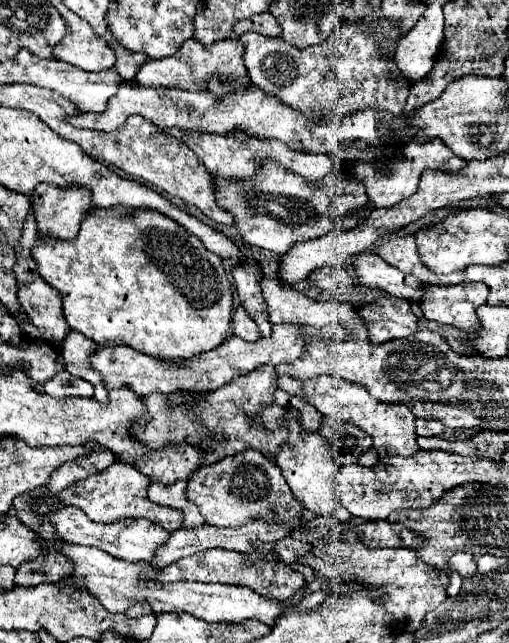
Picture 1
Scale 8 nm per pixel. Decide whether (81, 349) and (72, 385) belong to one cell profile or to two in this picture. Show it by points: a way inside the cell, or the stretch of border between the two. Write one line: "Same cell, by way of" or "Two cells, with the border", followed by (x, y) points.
Two cells, with the border (65, 369), (68, 372), (70, 372), (72, 376), (78, 376), (78, 378), (84, 378), (84, 380), (91, 382), (95, 390), (94, 397)

